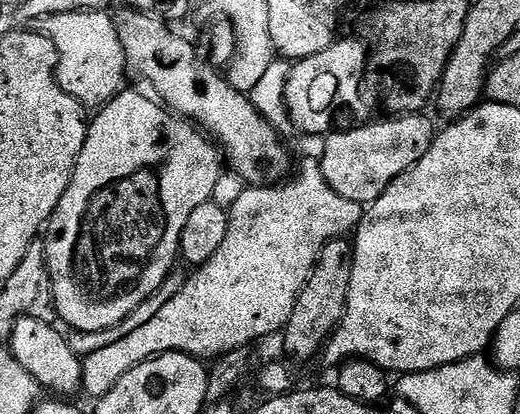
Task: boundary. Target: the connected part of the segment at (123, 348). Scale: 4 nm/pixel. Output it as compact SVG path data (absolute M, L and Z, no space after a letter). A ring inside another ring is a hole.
M319 159L302 161L300 173L294 176L279 186L245 187L238 202L234 202L234 206L227 209L228 229L222 246L218 246L216 253L193 271L196 273L192 272L187 277L182 290L146 326L141 326L126 338L83 357L82 388L85 393L88 391L92 398L105 396L118 382L118 378L122 378L122 374L134 370L134 366L162 352L185 352L187 356L219 358L239 348L248 348L263 336L272 336L275 332L277 335L283 330L290 322L290 314L294 314L296 299L300 297L300 291L308 285L310 275L307 263L292 264L292 252L300 260L315 261L321 250L328 245L328 241L355 233L365 214L361 204L350 202L350 198L342 198L338 190L330 190L330 182L326 182L322 174Z

